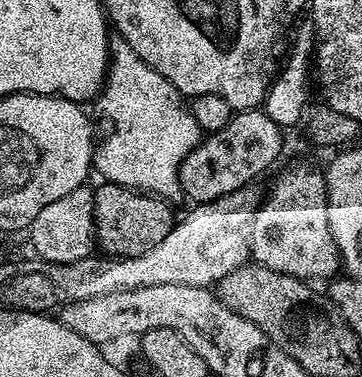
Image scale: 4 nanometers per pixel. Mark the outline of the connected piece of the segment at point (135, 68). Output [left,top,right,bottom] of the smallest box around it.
[93,37,203,201]

